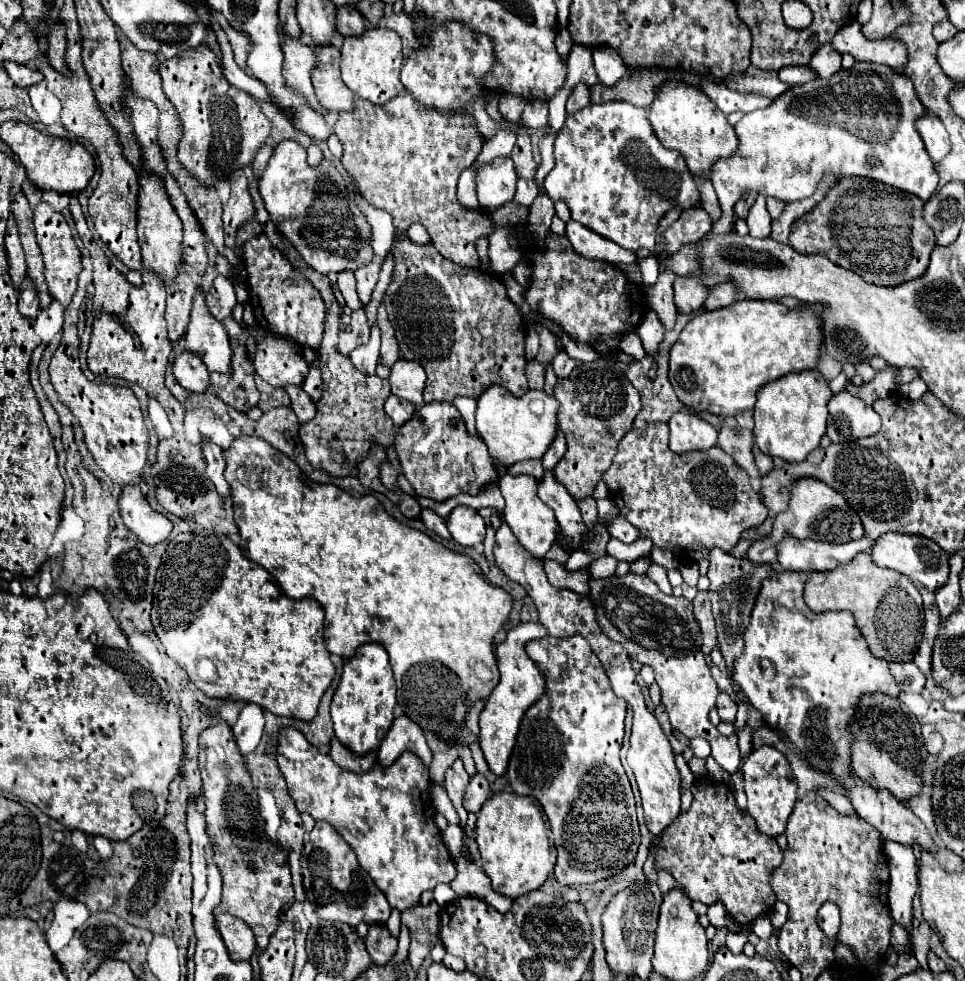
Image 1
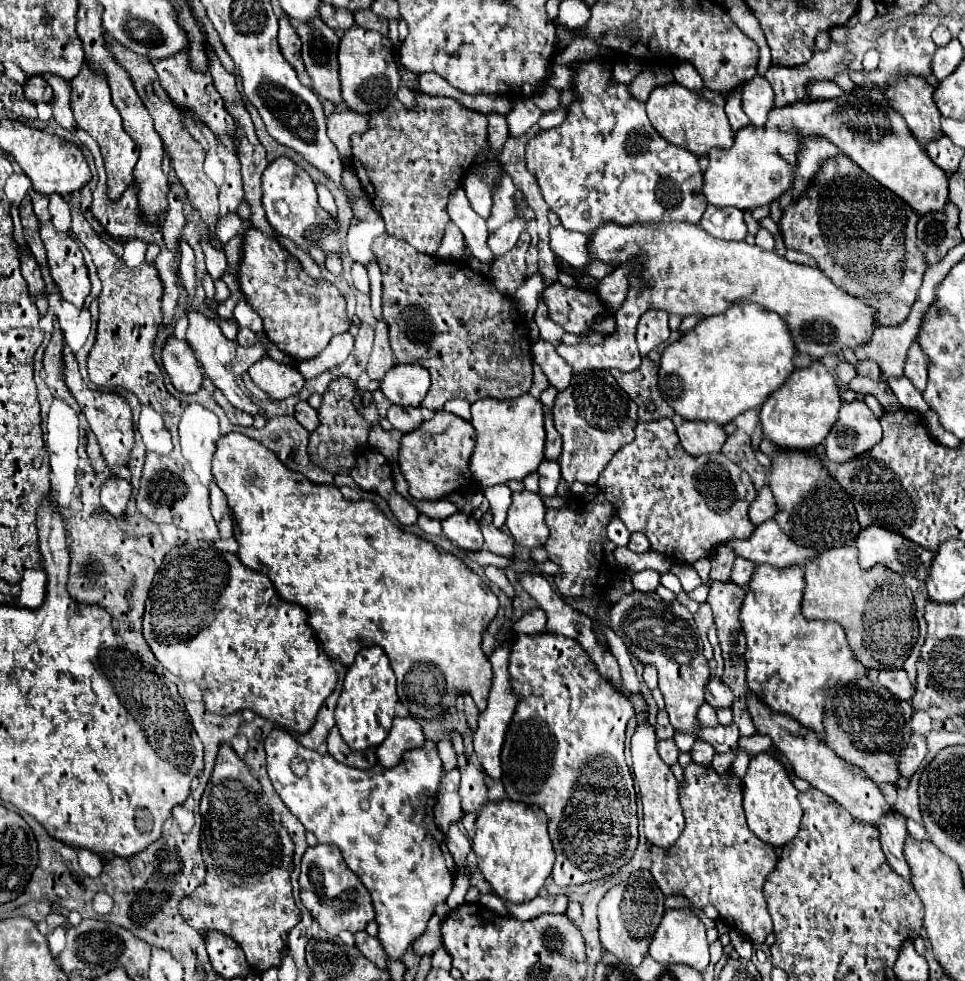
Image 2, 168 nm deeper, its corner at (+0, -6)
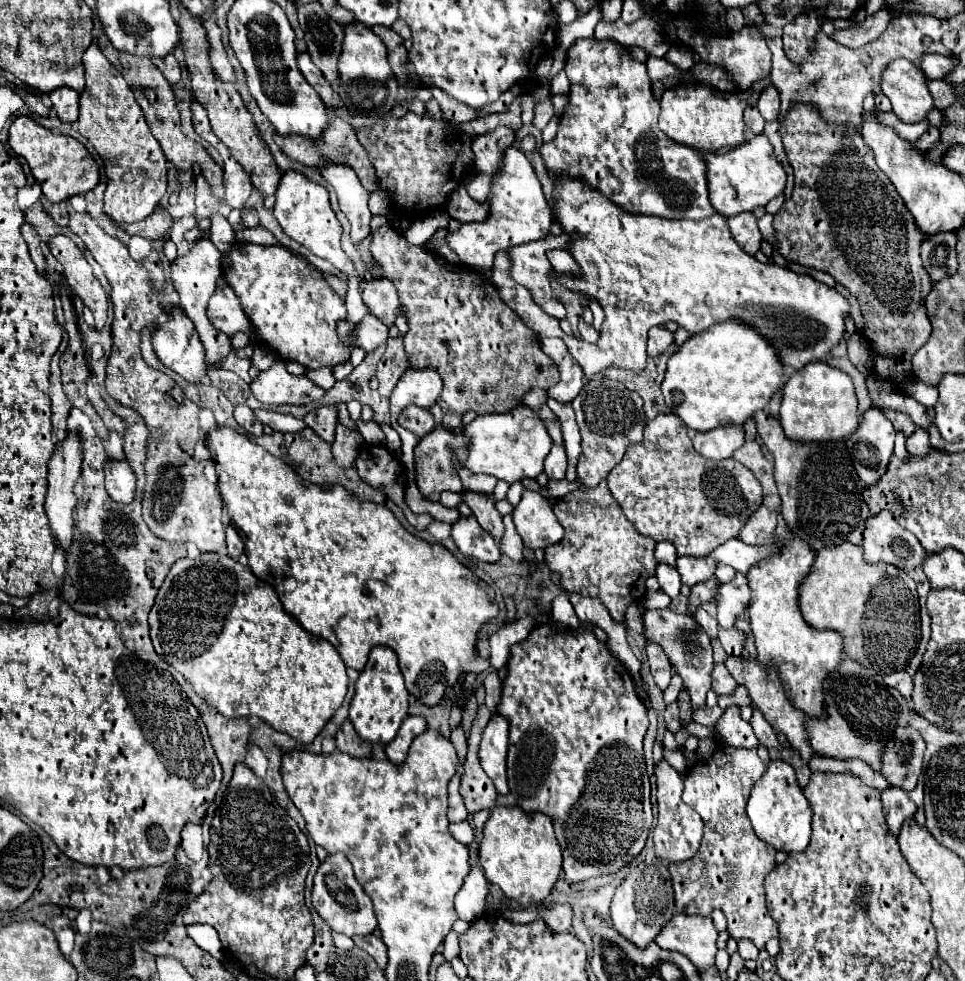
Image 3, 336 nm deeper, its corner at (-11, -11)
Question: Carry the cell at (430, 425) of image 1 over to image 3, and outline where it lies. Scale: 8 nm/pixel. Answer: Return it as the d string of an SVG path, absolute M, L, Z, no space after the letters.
M436 427L432 433L420 439L414 453L416 453L416 459L414 459L416 461L416 485L424 497L430 497L432 493L442 493L442 491L454 491L454 493L462 491L460 477L452 467L452 457L456 455L460 463L466 459L464 433L460 431L452 433L452 431L446 431L444 427Z

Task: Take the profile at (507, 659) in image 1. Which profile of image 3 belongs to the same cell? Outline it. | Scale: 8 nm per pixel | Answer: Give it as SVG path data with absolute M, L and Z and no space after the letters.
M492 715L480 741L478 759L482 769L494 781L500 795L508 795L506 781L506 753L508 753L508 721L500 715Z

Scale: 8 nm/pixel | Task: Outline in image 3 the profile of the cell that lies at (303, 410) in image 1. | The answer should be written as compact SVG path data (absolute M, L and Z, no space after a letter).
M322 405L318 409L312 409L306 417L304 423L314 429L324 441L332 443L334 441L334 433L336 433L336 425L338 425L338 409L330 407L330 405Z

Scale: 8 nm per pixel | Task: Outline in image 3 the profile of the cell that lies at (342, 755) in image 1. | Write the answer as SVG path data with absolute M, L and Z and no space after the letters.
M346 719L340 727L338 727L338 733L336 733L336 747L352 757L368 757L370 755L370 749L372 745L366 743L364 739L358 737L358 733L354 731L350 719Z

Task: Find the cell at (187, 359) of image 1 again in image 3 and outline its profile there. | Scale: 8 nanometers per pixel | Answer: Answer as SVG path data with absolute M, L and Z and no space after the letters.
M170 307L166 311L166 321L152 331L152 347L156 357L172 371L182 375L190 383L198 383L206 375L206 363L204 363L204 347L202 341L194 329L194 323L188 319L188 315L182 311L182 307Z

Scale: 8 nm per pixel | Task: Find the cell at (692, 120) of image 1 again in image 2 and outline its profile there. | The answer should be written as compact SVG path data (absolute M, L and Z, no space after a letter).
M671 82L665 86L657 86L649 100L647 100L647 116L655 130L667 138L667 142L675 146L683 146L685 150L691 150L697 158L703 158L709 154L711 148L727 150L733 142L733 130L729 126L727 114L723 110L725 100L721 94L713 90L703 92L691 92L685 86Z

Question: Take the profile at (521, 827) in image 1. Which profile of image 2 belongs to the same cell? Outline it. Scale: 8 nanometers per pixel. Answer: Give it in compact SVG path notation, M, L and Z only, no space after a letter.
M505 798L499 802L487 802L479 812L475 826L471 848L477 856L477 868L491 884L493 892L513 904L533 900L549 878L555 862L547 824L539 820L527 804Z

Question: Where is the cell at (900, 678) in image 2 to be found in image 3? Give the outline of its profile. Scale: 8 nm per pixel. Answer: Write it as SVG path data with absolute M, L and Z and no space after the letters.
M896 671L896 673L890 673L884 677L886 683L894 689L898 689L906 699L910 699L910 693L912 693L912 677L906 673L906 671Z

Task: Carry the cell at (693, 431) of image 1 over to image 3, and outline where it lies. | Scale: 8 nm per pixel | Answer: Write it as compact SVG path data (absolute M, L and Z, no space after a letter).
M728 425L728 427L716 427L706 433L694 435L694 449L706 457L706 459L726 459L732 457L732 453L742 447L744 443L744 429L740 425Z

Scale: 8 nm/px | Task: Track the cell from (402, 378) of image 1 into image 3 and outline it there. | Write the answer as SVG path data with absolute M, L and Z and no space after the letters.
M406 369L406 373L398 381L390 397L392 419L396 419L406 405L418 405L430 409L436 403L440 391L442 391L442 377L438 375L438 371Z

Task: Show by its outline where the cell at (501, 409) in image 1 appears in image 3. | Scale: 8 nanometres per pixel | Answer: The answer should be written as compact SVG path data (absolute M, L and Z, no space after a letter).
M518 405L508 413L480 415L476 421L466 425L464 435L468 439L468 457L462 465L472 473L492 475L508 483L516 483L524 477L536 477L542 473L544 459L552 449L552 439L546 433L544 421L538 417L538 411L524 405Z

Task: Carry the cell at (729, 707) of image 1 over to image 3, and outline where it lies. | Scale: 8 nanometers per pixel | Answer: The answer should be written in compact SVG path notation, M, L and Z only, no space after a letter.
M716 663L714 669L712 669L712 689L718 695L732 695L734 689L736 689L736 685L738 683L734 681L734 677L726 669L726 665L724 663Z

